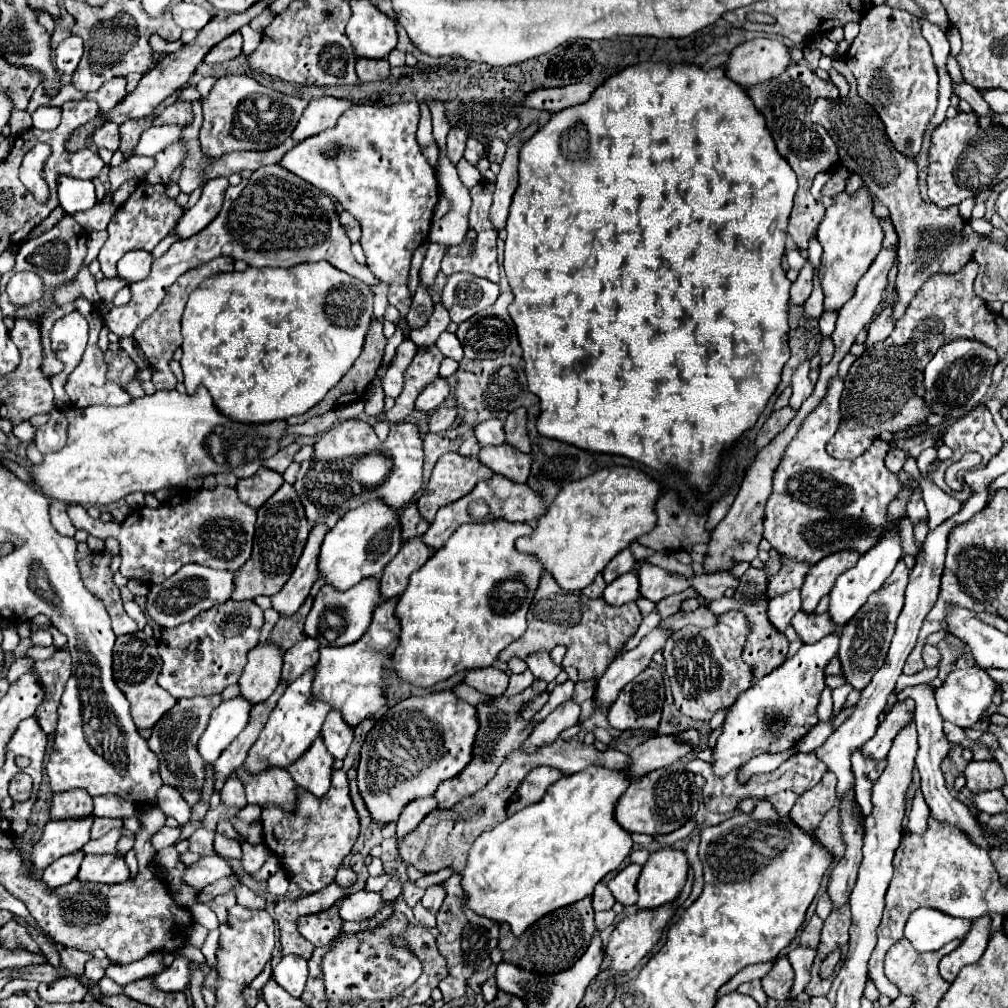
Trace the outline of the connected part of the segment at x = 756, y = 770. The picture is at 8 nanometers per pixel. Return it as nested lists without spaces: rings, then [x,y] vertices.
[[[793,746],[793,748],[789,748],[789,750],[783,750],[783,752],[777,752],[777,754],[765,754],[765,756],[755,756],[755,758],[751,758],[745,766],[743,766],[743,770],[741,770],[741,774],[739,774],[739,778],[741,778],[741,782],[745,782],[751,774],[761,774],[761,772],[773,772],[773,770],[777,770],[777,766],[781,766],[787,758],[791,758],[793,754],[797,754],[799,750]]]

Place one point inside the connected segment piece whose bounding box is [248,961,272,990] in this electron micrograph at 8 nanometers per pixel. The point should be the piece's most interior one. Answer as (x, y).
(258, 983)

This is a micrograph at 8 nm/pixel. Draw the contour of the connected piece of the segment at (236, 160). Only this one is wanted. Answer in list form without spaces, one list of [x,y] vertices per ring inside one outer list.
[[[200,100],[192,102],[192,109],[194,113],[194,118],[191,124],[185,128],[183,132],[183,140],[187,142],[187,148],[189,148],[189,156],[185,158],[182,162],[183,166],[183,176],[179,180],[179,188],[181,192],[190,195],[195,189],[203,187],[207,180],[218,177],[229,177],[229,174],[233,172],[241,172],[241,170],[257,170],[261,166],[269,166],[269,164],[279,164],[281,158],[295,146],[295,140],[289,138],[285,144],[273,148],[273,150],[267,150],[267,152],[233,152],[233,154],[227,154],[219,160],[207,160],[203,154],[201,154],[201,148],[199,148],[199,128],[201,128],[203,123],[203,112],[202,104]]]

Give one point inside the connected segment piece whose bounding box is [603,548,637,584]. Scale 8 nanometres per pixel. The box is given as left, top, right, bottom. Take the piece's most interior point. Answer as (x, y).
(624, 561)

